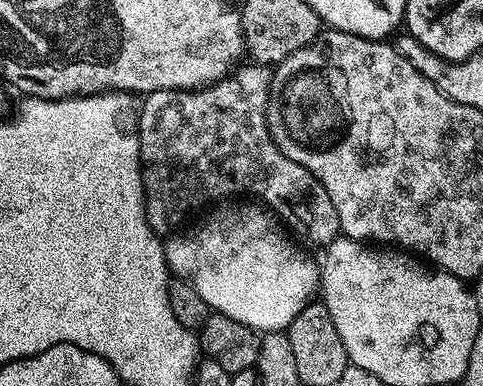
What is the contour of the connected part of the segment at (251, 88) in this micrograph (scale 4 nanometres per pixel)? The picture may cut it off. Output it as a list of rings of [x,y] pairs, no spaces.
[[[245,65],[239,66],[232,74],[211,87],[195,89],[193,91],[152,91],[143,98],[146,100],[142,103],[142,111],[140,107],[136,115],[136,134],[138,136],[138,156],[142,162],[142,191],[146,195],[146,223],[154,230],[155,235],[166,237],[171,233],[177,232],[179,228],[187,222],[185,219],[188,218],[193,211],[200,210],[205,203],[215,202],[214,204],[217,204],[219,201],[229,200],[226,199],[229,195],[246,194],[242,196],[253,197],[255,200],[265,204],[299,240],[307,239],[308,242],[319,243],[319,245],[331,243],[332,240],[339,238],[340,235],[338,218],[336,217],[336,205],[332,205],[332,197],[328,197],[328,189],[324,189],[322,182],[320,182],[312,172],[308,169],[304,169],[304,165],[296,165],[296,161],[289,159],[289,157],[278,148],[270,132],[270,125],[267,119],[270,101],[270,81],[272,78],[271,68],[266,65],[249,66],[250,67],[245,67]]]

